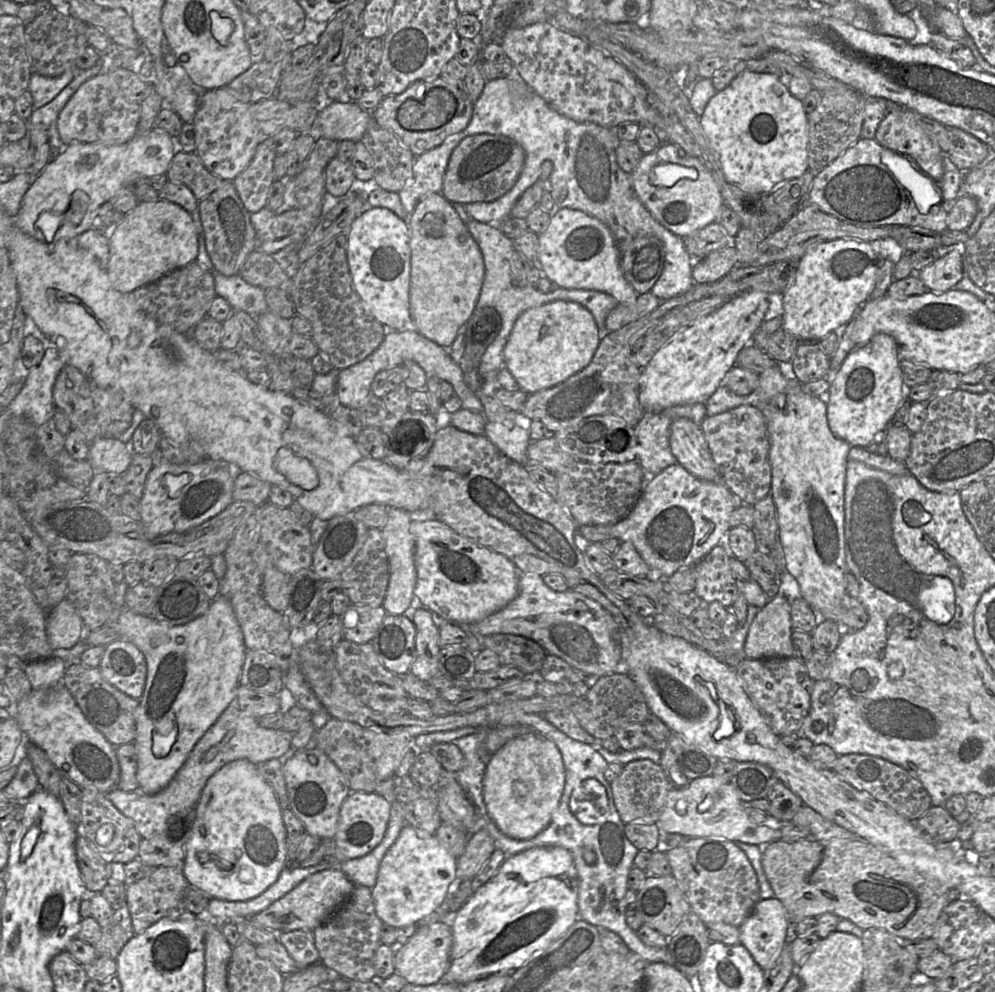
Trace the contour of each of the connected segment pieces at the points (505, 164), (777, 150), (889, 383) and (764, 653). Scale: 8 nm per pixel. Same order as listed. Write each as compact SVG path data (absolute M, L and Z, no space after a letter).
M476 134L464 138L453 150L443 178L441 194L451 203L492 202L516 183L525 162L524 149L502 135Z
M744 71L707 103L699 117L701 127L717 153L725 178L741 189L769 194L783 183L805 174L808 166L808 115L802 102L793 97L780 79L769 73Z
M885 333L876 334L868 344L847 355L830 383L827 421L831 432L852 447L866 448L890 424L900 407L904 387L896 340Z
M776 595L759 609L750 624L743 655L749 659L793 657L790 603Z

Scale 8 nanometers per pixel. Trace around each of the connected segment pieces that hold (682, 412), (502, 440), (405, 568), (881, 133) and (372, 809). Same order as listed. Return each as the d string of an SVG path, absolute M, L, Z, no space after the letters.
M705 402L692 403L681 406L674 406L662 412L644 412L642 418L634 426L635 434L638 438L637 460L646 474L647 478L653 478L668 466L677 463L670 448L670 428L674 421L679 418L687 418L700 426L707 417Z
M524 416L524 418L525 425L515 424L513 427L500 422L487 421L484 435L506 456L527 466L529 464L527 449L531 442L528 429L530 420L528 417Z
M388 507L387 522L381 529L390 568L389 584L382 604L387 614L403 615L414 597L417 573L414 560L415 540L409 529L410 522L411 515L408 511Z
M892 106L880 122L874 140L882 147L896 153L906 155L926 173L935 184L943 176L943 152L936 142L934 142L915 119L916 112L901 106Z
M351 791L340 808L335 834L340 861L358 858L372 851L385 836L391 814L391 802L376 792Z

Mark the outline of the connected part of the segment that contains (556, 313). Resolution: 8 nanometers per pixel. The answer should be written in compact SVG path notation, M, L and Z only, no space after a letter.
M555 300L552 302L545 303L543 305L530 308L524 311L515 321L514 327L508 337L507 343L504 347L504 366L510 371L513 377L516 379L519 384L520 389L525 391L528 394L532 394L534 392L551 388L555 385L562 383L567 380L572 375L578 373L582 369L584 369L592 360L597 347L599 346L599 342L601 340L600 330L594 320L593 315L589 310L587 310L584 306L577 302L573 301L565 301L565 300Z

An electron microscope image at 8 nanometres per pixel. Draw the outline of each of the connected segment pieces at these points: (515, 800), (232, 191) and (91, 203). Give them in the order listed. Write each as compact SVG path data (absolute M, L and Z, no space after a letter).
M537 732L515 737L490 758L483 780L483 797L498 829L516 840L529 840L550 823L565 787L565 767L558 747Z
M223 180L217 190L199 201L198 211L205 247L214 271L225 276L238 274L248 255L257 248L257 232L250 222L250 213L240 200L233 182Z
M151 129L146 134L136 134L130 141L121 145L73 142L46 165L36 176L25 193L20 210L15 216L15 224L30 236L49 244L61 240L74 240L84 231L91 229L101 208L108 208L113 196L127 181L137 178L153 178L168 172L175 156L175 145L171 135L162 129Z

